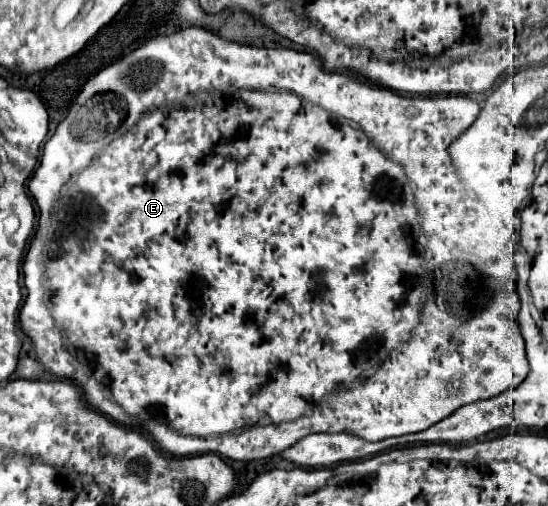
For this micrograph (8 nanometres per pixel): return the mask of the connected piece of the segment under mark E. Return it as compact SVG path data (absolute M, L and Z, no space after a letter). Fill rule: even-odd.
M189 27L189 29L185 29L185 31L179 31L179 33L175 33L175 35L167 35L167 37L155 37L155 39L151 39L151 41L147 41L147 43L145 43L145 45L143 45L143 47L139 47L139 49L135 49L135 51L131 51L131 53L129 53L129 55L127 55L127 57L123 57L123 59L119 59L119 61L117 61L117 63L113 63L113 65L109 65L109 67L105 67L105 69L103 69L103 71L99 71L99 73L97 73L97 75L95 75L95 77L93 77L93 79L89 79L89 81L87 81L87 83L85 83L85 87L83 87L83 91L81 91L81 93L79 93L79 95L77 95L77 99L75 99L75 103L73 103L73 107L71 107L71 111L69 111L69 115L67 115L67 117L65 117L65 119L63 119L63 121L61 121L61 123L59 123L59 127L57 127L57 131L55 131L55 135L53 135L53 137L51 137L51 139L49 139L49 141L47 141L47 143L45 143L45 147L43 147L43 157L41 157L41 163L39 163L39 167L37 167L37 171L35 171L35 173L33 173L33 177L31 177L31 181L28 181L28 184L27 184L27 186L28 186L28 189L29 189L29 191L31 191L31 195L33 195L33 197L34 197L34 199L35 199L35 201L37 201L37 205L39 205L39 212L40 212L40 216L39 216L39 226L38 226L38 230L37 230L37 231L36 231L36 233L35 233L35 235L34 235L34 239L33 239L33 240L32 240L32 242L31 242L31 249L29 249L29 255L27 255L27 259L25 259L25 263L23 263L23 271L25 271L25 287L27 287L27 291L29 291L29 295L27 295L27 299L25 299L25 303L23 303L23 307L21 307L21 313L19 313L19 321L21 321L21 327L23 327L23 331L25 331L25 333L27 333L27 335L29 335L29 337L31 337L31 341L33 341L33 345L35 345L35 353L37 353L37 359L39 359L39 361L41 361L41 363L43 363L43 365L45 365L45 367L47 367L47 369L49 369L49 371L51 371L51 374L52 374L52 376L53 376L53 377L55 377L55 378L58 378L58 379L62 379L62 377L63 377L63 379L71 379L71 381L75 381L75 383L77 383L77 385L81 385L81 387L83 387L83 393L85 393L85 399L87 399L87 401L89 401L89 405L93 405L93 407L95 407L95 409L99 409L99 411L101 411L101 413L103 413L103 415L109 415L109 417L113 417L113 419L115 419L115 421L119 421L119 423L121 423L121 425L129 425L129 427L131 427L131 425L135 425L135 423L133 423L133 417L131 417L131 415L137 415L137 417L139 417L139 419L141 419L141 421L147 421L147 425L143 425L143 423L141 423L141 425L137 425L137 427L141 427L141 429L143 429L143 431L147 431L147 433L149 433L149 435L151 435L151 437L153 437L153 441L155 441L155 443L157 443L157 447L159 447L159 449L161 449L161 451L165 451L165 453L171 453L171 455L177 455L177 457L187 457L187 455L201 455L201 453L217 453L217 455L221 455L221 457L225 457L225 459L233 459L233 461L253 461L253 459L265 459L265 457L273 457L273 455L279 455L279 453L281 453L281 451L285 451L285 449L289 449L289 447L291 447L291 445L295 445L295 443L297 443L297 441L301 441L301 439L303 439L303 437L307 437L307 435L311 435L311 433L339 433L339 431L347 431L347 433L353 433L353 435L357 435L357 437L363 437L363 439L367 439L367 441L381 441L381 439L387 439L387 437L399 437L399 435L407 435L407 433L419 433L419 431L425 431L425 429L429 429L429 427L431 427L431 425L435 425L435 423L439 423L439 421L443 421L443 419L445 419L445 417L449 417L449 415L453 415L453 413L455 413L455 411L457 411L457 409L459 409L459 407L463 407L463 405L469 405L469 403L473 403L473 401L479 401L479 399L491 399L491 397L493 397L493 395L499 395L499 393L503 393L503 391L507 391L507 389L511 389L511 387L515 387L515 385L519 385L519 383L521 383L521 381L523 381L523 379L525 379L525 377L527 377L527 371L529 371L529 365L527 365L527 359L525 359L525 341L523 341L523 337L521 337L521 331L519 331L519 325L517 325L517 321L515 321L515 319L511 319L511 317L509 317L509 305L507 305L507 295L509 295L509 289L507 289L507 287L505 287L505 283L503 283L503 281L501 281L501 279L499 279L499 277L501 277L501 273L499 273L499 271L431 271L431 265L439 265L439 261L449 261L449 263L469 263L469 265L501 265L501 259L503 259L503 255L507 255L507 249L509 249L509 245L507 245L507 243L509 243L509 239L511 239L511 237L507 237L507 233L505 233L505 227L503 227L503 223L501 223L501 221L499 221L499 219L497 219L497 217L493 217L493 215L491 215L491 213L489 213L489 209L487 209L487 207L485 207L485 205L483 205L483 203L481 203L481 201L479 201L479 199L477 199L477 195L475 195L475 193L473 193L473 191L471 191L471 189L469 189L469 187L467 187L467 185L465 185L465 183L463 183L463 179L461 179L461 177L459 177L459 173L457 173L457 169L455 169L455 167L453 167L453 163L451 163L451 159L449 159L449 153L447 153L447 147L449 147L449 145L451 145L451 143L453 143L453 141L455 141L455 139L457 139L457 137L459 137L459 135L461 135L461 133L463 133L463 131L465 131L465 129L467 129L467 127L471 127L471 123L473 123L473 121L475 121L475 117L477 117L477 115L479 115L479 109L481 109L481 107L479 107L479 103L477 103L477 101L475 101L475 99L471 99L471 97L467 97L467 95L455 95L455 97L403 97L403 95L399 95L399 93L393 93L393 91L391 91L391 89L387 89L387 87L377 87L377 85L375 85L375 83L369 83L369 81L367 81L367 79L363 79L363 77L359 77L359 75L357 75L357 77L355 77L355 75L351 75L351 73L349 73L349 71L347 71L347 73L341 73L341 71L327 71L327 69L323 69L323 67L321 67L321 61L319 61L319 59L317 59L317 57L315 57L315 55L309 55L309 53L301 53L301 51L293 51L293 49L259 49L259 47L249 47L249 45L239 45L239 43L231 43L231 41L225 41L225 39L221 39L221 37L217 37L217 35L213 35L213 33L209 33L209 31L205 31L205 29L199 29L199 27ZM247 89L283 89L283 91L289 91L289 93L283 93L283 91L247 91ZM82 195L83 195L83 196L84 196L84 197L92 197L92 198L93 198L93 199L95 199L95 203L97 203L97 205L99 205L99 207L101 207L101 211L103 211L103 215L101 215L101 219L99 219L99 223L95 223L95 227L93 227L93 231L91 231L91 229L87 229L87 231L83 231L83 233L81 233L81 231L65 231L65 227L63 227L63 229L61 229L61 228L60 228L60 224L61 224L61 222L62 222L62 221L63 221L63 220L64 220L64 219L65 219L65 216L66 216L66 210L67 210L67 208L66 208L66 203L69 203L69 202L71 202L71 201L72 201L72 200L76 200L76 201L81 201L81 200L82 200ZM415 209L417 209L417 210L418 210L418 217L419 217L419 223L420 223L420 227L421 227L421 228L420 228L420 229L419 229L419 231L418 231L418 232L417 232L417 233L416 233L416 235L415 235L415 236L414 236L414 238L415 238L415 241L416 241L416 242L415 242L415 243L413 243L413 237L411 237L411 229L413 229L413 225L415 225L415 223L417 223L417 211L415 211ZM428 272L433 272L433 288L432 288L432 289L430 289L430 291L429 291L429 285L428 285L428 284L427 284L427 283L426 283L426 281L425 281L425 280L424 280L424 279L423 279L423 278L425 278L425 277L426 277L426 276L427 276L427 273L428 273ZM405 273L423 273L423 275L421 275L421 284L422 284L422 286L423 286L423 288L424 288L424 292L423 292L423 294L422 294L422 297L421 297L421 303L422 303L422 311L421 311L421 315L419 315L419 323L418 323L418 325L417 325L417 327L415 327L415 329L413 329L413 331L411 331L411 337L399 337L399 341L397 341L397 345L391 345L391 347L395 347L395 349L389 349L389 347L387 347L387 345L389 345L389 343L387 343L387 341L385 341L385 335L383 335L383 333L387 333L387 331L389 331L389 329L393 329L393 327L395 327L395 322L396 322L396 321L397 321L397 319L396 319L396 318L397 318L397 317L395 317L395 315L397 315L397 313L399 313L399 295L403 295L403 287L405 287L405 279L403 279L403 275L405 275ZM377 315L386 315L386 317L385 317L385 325L381 325L381 323L377 323ZM81 353L87 353L87 357L91 357L91 353L95 353L95 355L97 355L97 373L99 373L99 377L103 377L103 379L105 379L105 381L107 381L107 385L109 385L109 389L111 389L111 395L113 395L113 399L115 399L115 401L117 401L117 403L115 403L115 401L111 401L111 395L109 395L109 393L107 393L107 389L105 389L105 387L103 387L103 385L101 385L101 383L99 383L99 381L97 381L97 379L95 379L95 377L93 377L93 373L91 373L91 369L89 369L89 367L91 367L91 363L89 363L89 365L81 365L81 363L79 363L79 361L77 361L77 359L79 359L79 357L81 357ZM343 389L347 389L347 393L339 393L339 397L327 397L327 395L331 395L331 393L337 393L337 391L343 391Z

